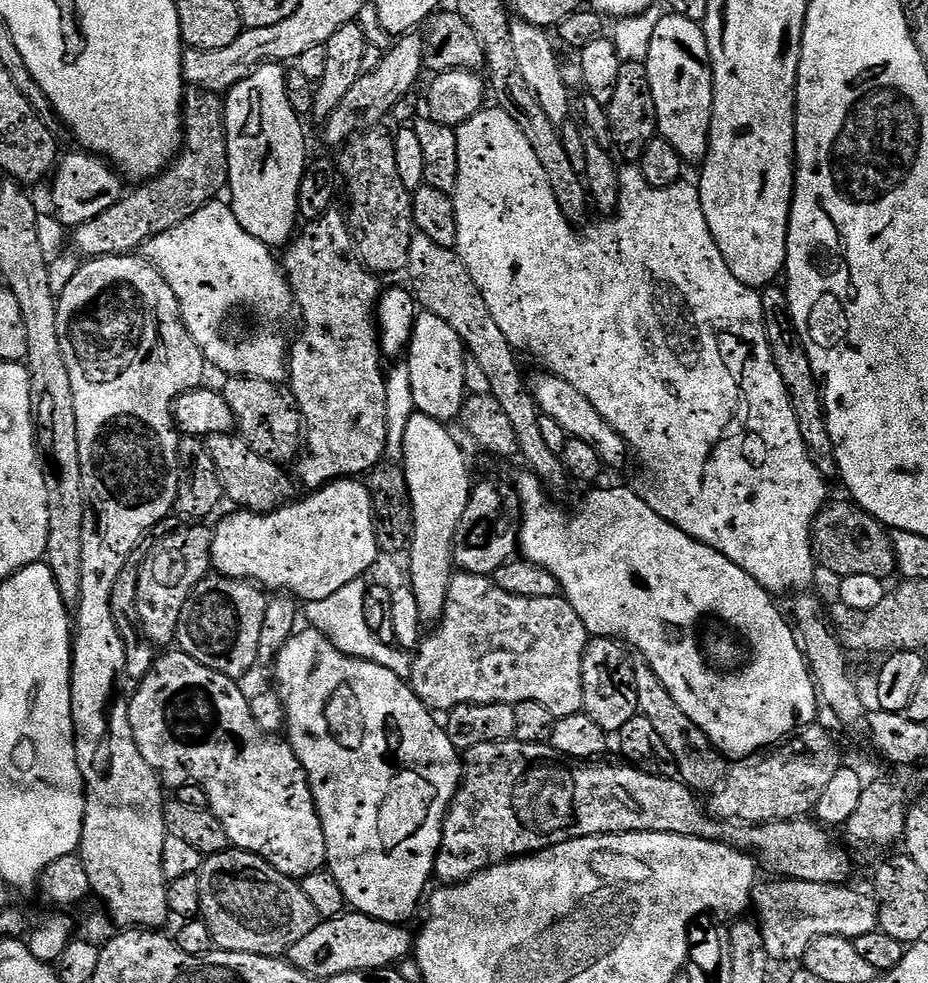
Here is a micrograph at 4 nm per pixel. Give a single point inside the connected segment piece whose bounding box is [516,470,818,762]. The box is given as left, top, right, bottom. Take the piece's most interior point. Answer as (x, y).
(717, 641)

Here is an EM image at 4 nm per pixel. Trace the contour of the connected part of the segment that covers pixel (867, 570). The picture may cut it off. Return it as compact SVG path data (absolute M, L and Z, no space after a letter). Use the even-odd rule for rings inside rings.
M843 499L825 503L812 523L812 550L819 567L833 572L836 578L866 574L887 581L888 576L895 577L896 555L889 529L851 499Z

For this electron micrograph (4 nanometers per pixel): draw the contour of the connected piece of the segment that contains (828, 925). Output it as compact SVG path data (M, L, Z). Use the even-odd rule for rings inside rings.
M787 878L773 879L773 884L757 883L751 907L762 930L769 961L803 961L806 950L819 936L844 936L855 942L862 934L877 931L880 908L871 895L844 884L819 884Z

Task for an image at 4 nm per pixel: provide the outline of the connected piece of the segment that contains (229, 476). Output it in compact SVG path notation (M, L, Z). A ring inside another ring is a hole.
M227 432L207 437L208 453L214 466L220 472L220 480L224 483L224 495L241 509L266 513L289 503L293 499L293 477L283 472L281 465L275 460L268 460L258 454L239 435Z

